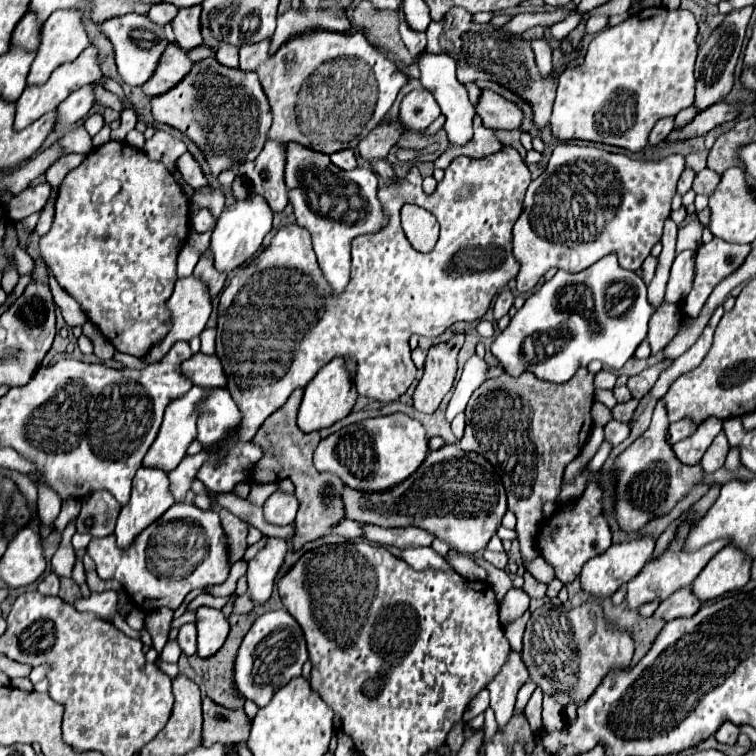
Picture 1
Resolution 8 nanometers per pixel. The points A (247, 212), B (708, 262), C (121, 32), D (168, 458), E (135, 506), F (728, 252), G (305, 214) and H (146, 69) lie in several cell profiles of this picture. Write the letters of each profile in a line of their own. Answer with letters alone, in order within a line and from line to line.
A
B F
C H
D
E
G

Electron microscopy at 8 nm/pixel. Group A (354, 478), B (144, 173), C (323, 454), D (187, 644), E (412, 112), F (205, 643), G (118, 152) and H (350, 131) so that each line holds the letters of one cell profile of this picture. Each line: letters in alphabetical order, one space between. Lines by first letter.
A C
B G
D
E
F
H

